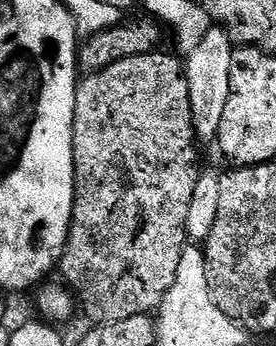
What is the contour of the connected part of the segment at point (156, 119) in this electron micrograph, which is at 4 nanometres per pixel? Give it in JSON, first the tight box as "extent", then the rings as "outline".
{"extent":[58,51,201,323],"outline":[[[164,51],[137,55],[133,59],[121,59],[100,73],[84,76],[75,86],[75,114],[73,115],[73,163],[75,164],[75,206],[71,216],[71,226],[67,236],[67,245],[63,248],[63,258],[58,268],[63,269],[62,280],[69,286],[70,292],[83,304],[91,323],[106,323],[130,319],[134,316],[150,314],[158,310],[165,299],[169,287],[177,279],[177,267],[181,264],[181,251],[188,244],[185,231],[185,215],[189,215],[189,203],[193,200],[193,191],[201,172],[198,165],[199,149],[193,119],[189,111],[189,83],[185,65],[178,56],[170,57]]]}

